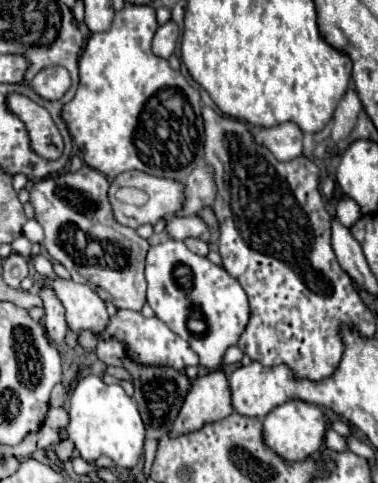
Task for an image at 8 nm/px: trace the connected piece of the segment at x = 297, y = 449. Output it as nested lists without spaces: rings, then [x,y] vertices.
[[[289,400],[277,408],[273,408],[265,420],[263,420],[263,440],[269,450],[273,450],[277,456],[281,456],[287,462],[307,460],[315,452],[319,452],[323,438],[325,438],[327,418],[323,410],[315,404],[303,402],[303,400]]]

